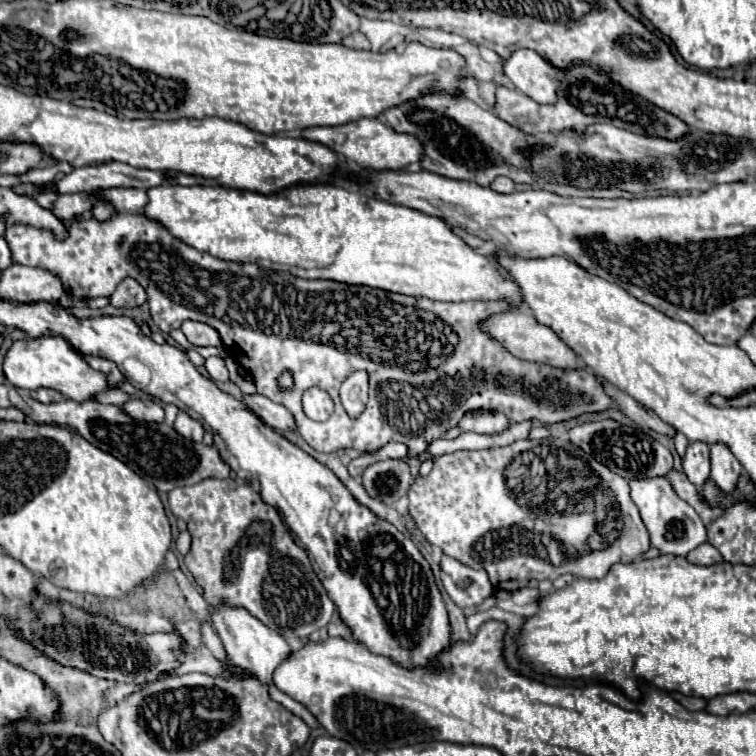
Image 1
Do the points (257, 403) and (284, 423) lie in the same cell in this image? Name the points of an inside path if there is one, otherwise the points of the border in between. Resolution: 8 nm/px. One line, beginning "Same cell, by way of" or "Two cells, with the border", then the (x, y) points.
Same cell, by way of (274, 409)

